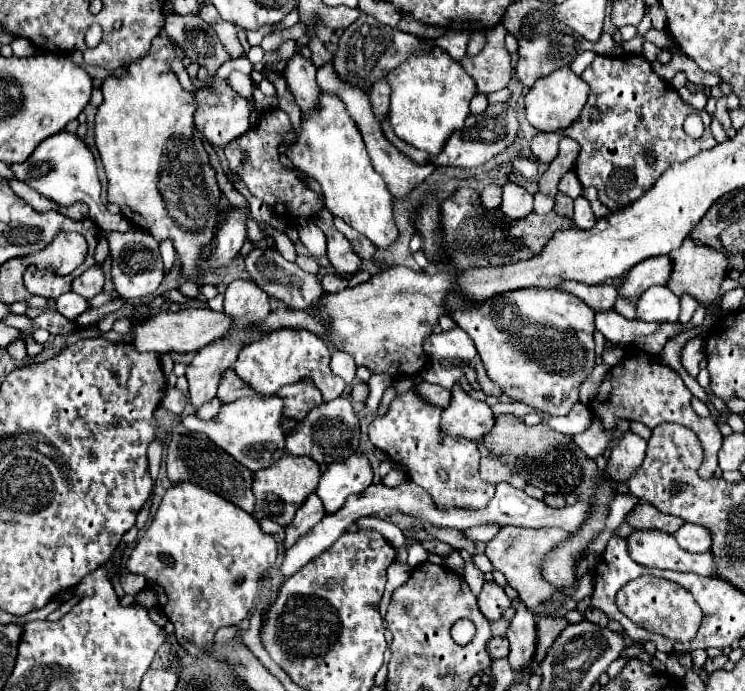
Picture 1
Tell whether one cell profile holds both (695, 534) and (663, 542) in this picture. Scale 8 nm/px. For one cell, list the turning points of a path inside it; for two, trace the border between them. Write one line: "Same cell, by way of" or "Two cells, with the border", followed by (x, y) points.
Two cells, with the border (673, 534), (673, 537), (675, 537), (675, 539), (678, 541), (678, 544), (681, 546), (681, 549), (684, 549), (689, 553), (710, 552)

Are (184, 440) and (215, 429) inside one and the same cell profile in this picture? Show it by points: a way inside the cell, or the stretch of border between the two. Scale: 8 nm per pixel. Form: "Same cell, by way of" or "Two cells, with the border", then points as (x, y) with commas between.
Two cells, with the border (182, 423), (188, 431), (205, 434), (205, 437), (208, 437), (217, 447), (224, 449), (233, 459), (236, 459), (254, 474)

